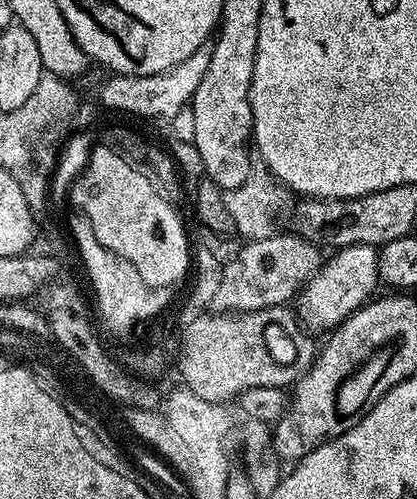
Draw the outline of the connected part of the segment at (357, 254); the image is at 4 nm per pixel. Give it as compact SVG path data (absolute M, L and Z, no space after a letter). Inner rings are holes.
M356 244L355 246L344 246L337 251L335 258L327 257L323 261L321 270L313 274L307 280L305 286L298 291L296 295L296 318L299 323L303 322L310 330L323 330L329 332L334 327L339 326L340 323L346 319L350 314L355 314L375 297L376 291L374 289L380 286L380 279L378 276L378 250L372 246L365 246L364 244Z

